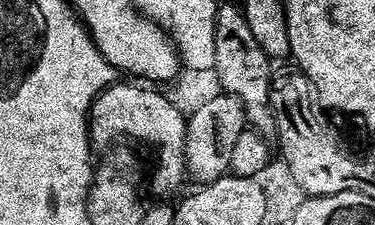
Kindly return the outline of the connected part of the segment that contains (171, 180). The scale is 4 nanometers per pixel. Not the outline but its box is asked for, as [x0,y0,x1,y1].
[89,82,187,198]

